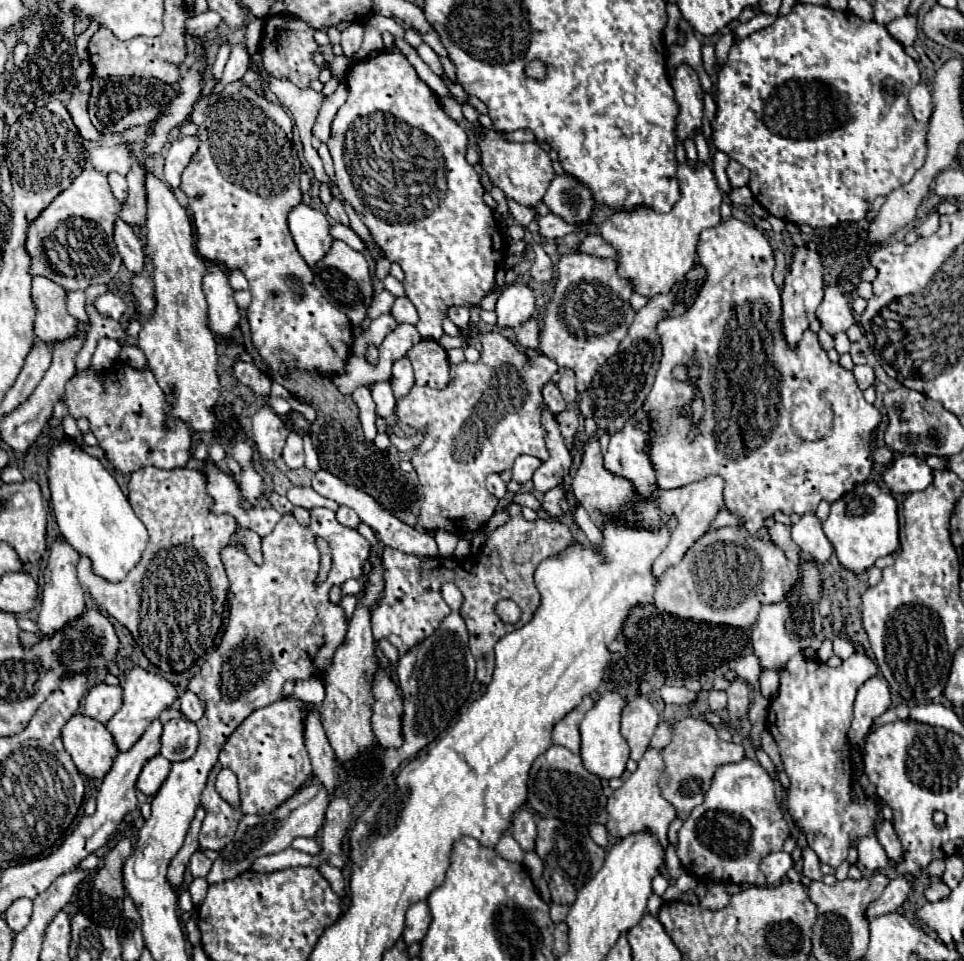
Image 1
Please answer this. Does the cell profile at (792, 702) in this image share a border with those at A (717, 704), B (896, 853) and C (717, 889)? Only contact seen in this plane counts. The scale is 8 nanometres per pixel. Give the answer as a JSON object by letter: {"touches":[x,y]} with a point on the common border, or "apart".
{"A":"apart","B":{"touches":[876,827]},"C":"apart"}

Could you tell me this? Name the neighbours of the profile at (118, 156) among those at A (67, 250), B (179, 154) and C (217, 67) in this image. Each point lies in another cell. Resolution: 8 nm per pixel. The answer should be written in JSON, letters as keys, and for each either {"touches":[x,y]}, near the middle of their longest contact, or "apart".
{"A":{"touches":[97,169]},"B":"apart","C":"apart"}

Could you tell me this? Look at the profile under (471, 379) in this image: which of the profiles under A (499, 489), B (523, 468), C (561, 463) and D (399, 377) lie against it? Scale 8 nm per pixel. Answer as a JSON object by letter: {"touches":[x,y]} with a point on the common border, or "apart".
{"A":{"touches":[488,490]},"B":{"touches":[526,455]},"C":{"touches":[544,433]},"D":{"touches":[407,393]}}

